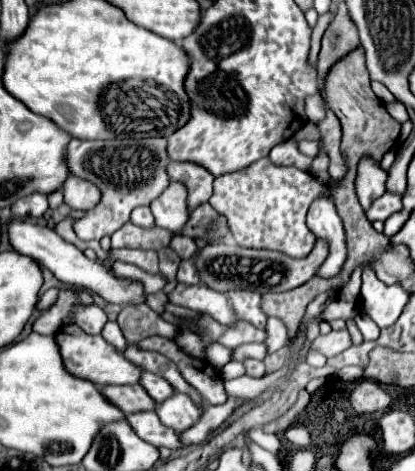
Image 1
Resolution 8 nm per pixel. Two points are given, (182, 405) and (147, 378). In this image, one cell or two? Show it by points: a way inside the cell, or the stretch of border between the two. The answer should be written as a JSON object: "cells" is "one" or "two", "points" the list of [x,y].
{"cells":"two","points":[[157,404],[163,403],[164,401],[166,401],[166,399],[172,397],[172,395],[174,395],[175,392]]}

